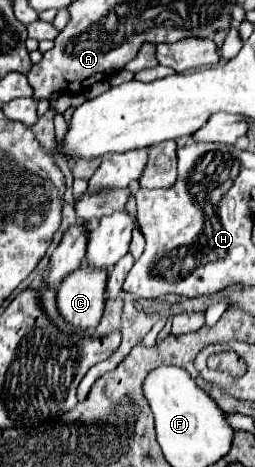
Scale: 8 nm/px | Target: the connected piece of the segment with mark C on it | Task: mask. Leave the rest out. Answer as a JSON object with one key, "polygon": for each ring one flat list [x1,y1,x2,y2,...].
{"polygon":[[81,265,73,271,57,291,59,315,79,333,95,329,103,317,107,273]]}

